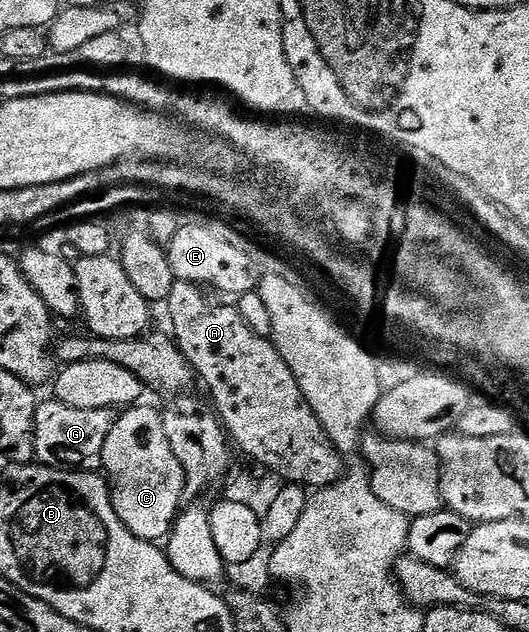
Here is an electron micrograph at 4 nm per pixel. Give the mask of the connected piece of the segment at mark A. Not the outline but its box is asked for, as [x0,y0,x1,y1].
[165,281,344,491]

